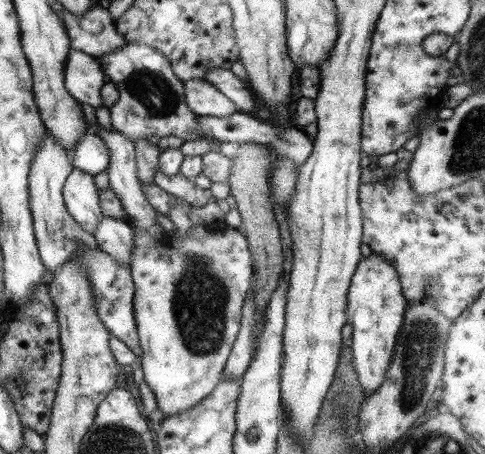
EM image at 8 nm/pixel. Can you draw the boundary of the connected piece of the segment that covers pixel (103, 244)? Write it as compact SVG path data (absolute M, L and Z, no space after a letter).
M103 216L95 230L94 238L99 248L109 254L118 267L130 267L135 235L127 220Z

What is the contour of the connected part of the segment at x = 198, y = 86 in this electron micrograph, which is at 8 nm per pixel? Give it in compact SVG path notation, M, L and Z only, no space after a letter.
M190 79L185 84L185 101L197 116L224 118L237 111L236 105L206 79Z

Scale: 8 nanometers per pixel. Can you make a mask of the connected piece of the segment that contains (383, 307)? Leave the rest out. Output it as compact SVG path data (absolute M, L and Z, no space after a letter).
M373 253L369 257L362 258L353 275L347 295L347 322L354 329L352 346L350 346L353 356L352 362L366 398L372 397L372 394L384 384L385 374L393 361L396 341L398 341L398 334L402 329L404 313L406 313L407 308L408 301L402 295L400 279L398 279L398 273L396 273L392 264Z

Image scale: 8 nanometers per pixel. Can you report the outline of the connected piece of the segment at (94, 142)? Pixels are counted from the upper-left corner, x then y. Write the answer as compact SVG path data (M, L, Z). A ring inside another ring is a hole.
M88 132L77 142L71 160L77 169L94 177L108 170L110 151L100 135Z

